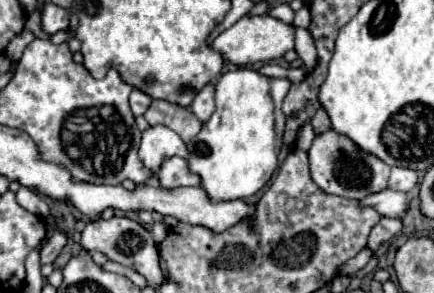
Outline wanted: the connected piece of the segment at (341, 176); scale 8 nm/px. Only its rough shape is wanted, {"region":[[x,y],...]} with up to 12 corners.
{"region":[[336,131],[316,135],[310,175],[326,193],[388,189],[390,167]]}

